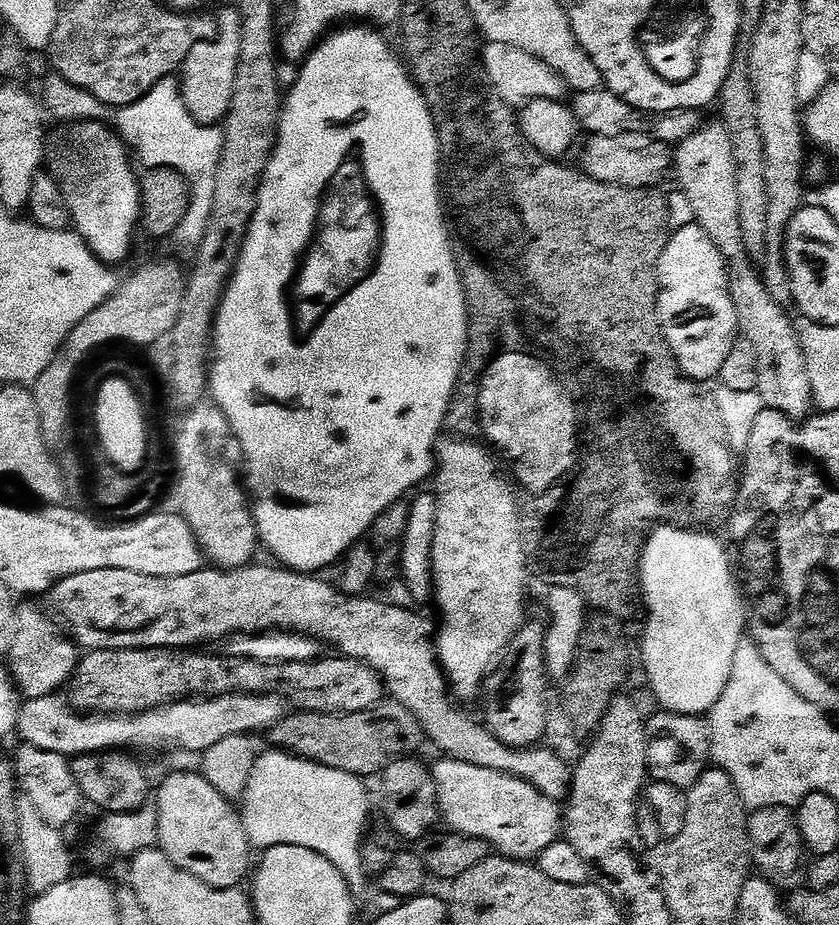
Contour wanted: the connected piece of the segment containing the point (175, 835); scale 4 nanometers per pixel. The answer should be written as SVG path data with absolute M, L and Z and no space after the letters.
M199 771L176 772L164 780L160 793L156 796L154 807L158 814L158 847L166 853L170 862L186 870L194 878L206 882L212 888L240 888L249 879L254 864L254 849L246 838L244 822L239 811L234 809L233 801L227 800Z

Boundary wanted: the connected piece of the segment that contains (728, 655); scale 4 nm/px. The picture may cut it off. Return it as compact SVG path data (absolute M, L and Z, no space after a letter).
M657 526L652 529L645 545L644 554L640 557L640 591L642 608L648 611L648 621L644 624L644 672L648 675L648 684L656 695L659 707L666 712L677 712L687 716L703 717L711 713L712 707L722 698L722 690L726 690L726 682L730 682L730 669L734 666L734 653L741 640L746 636L746 617L744 601L740 598L740 590L736 587L736 577L732 575L730 552L723 543L719 544L708 530L693 530L679 526Z

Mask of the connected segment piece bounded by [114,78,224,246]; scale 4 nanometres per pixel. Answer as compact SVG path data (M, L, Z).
M172 78L158 82L142 99L119 109L115 116L115 131L129 149L140 147L144 152L164 152L163 167L172 168L188 179L192 205L174 236L189 246L199 244L206 234L206 222L210 222L210 206L214 206L214 178L222 158L223 131L211 124L199 124L188 113L180 97L180 85Z

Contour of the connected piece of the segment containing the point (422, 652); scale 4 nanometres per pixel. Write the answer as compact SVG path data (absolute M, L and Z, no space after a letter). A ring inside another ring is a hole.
M253 562L245 566L245 568L236 568L225 570L215 566L201 566L194 574L182 574L181 576L171 576L170 578L154 578L150 574L134 574L134 570L86 570L82 574L74 574L70 578L60 580L52 588L48 589L46 599L48 599L47 607L58 617L60 615L59 623L70 633L71 639L75 641L81 649L95 650L97 648L170 648L173 650L188 650L193 646L204 646L200 644L208 644L211 640L220 640L223 636L227 638L235 637L237 634L259 634L269 630L283 630L285 632L303 632L305 636L314 636L317 640L323 642L325 645L333 644L335 651L342 656L348 656L352 660L361 660L366 666L370 666L370 670L374 670L380 676L380 681L384 683L384 691L391 699L398 701L402 706L406 706L406 710L410 710L410 714L414 714L414 718L418 718L418 722L422 726L424 735L429 745L433 744L436 748L441 748L445 757L461 760L470 766L482 766L486 770L498 770L502 774L510 774L514 778L524 780L530 786L534 786L534 790L538 790L542 794L546 794L546 798L560 802L568 795L568 789L572 786L573 769L562 758L558 758L556 754L552 753L548 747L533 746L531 748L511 748L506 746L504 742L498 742L498 738L490 731L479 719L474 720L470 716L466 716L458 707L457 701L452 695L452 689L448 683L448 677L443 668L440 666L440 657L436 655L436 641L434 639L434 628L428 625L428 620L424 616L419 616L419 611L410 608L400 608L391 602L380 600L368 600L367 595L363 596L347 596L339 592L333 584L328 583L327 579L321 578L316 574L309 574L306 572L293 572L291 568L277 566L275 563L267 562L268 564L260 564L261 562Z

